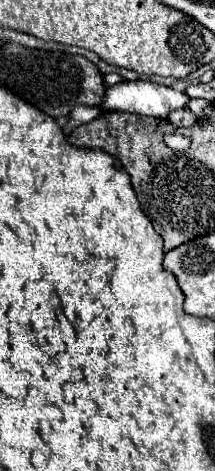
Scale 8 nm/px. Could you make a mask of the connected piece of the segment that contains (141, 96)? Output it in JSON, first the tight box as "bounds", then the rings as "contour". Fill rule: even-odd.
{"bounds":[102,81,188,119],"contour":[[[124,81],[106,89],[102,109],[166,119],[170,111],[186,107],[188,99],[186,93],[152,81]]]}

